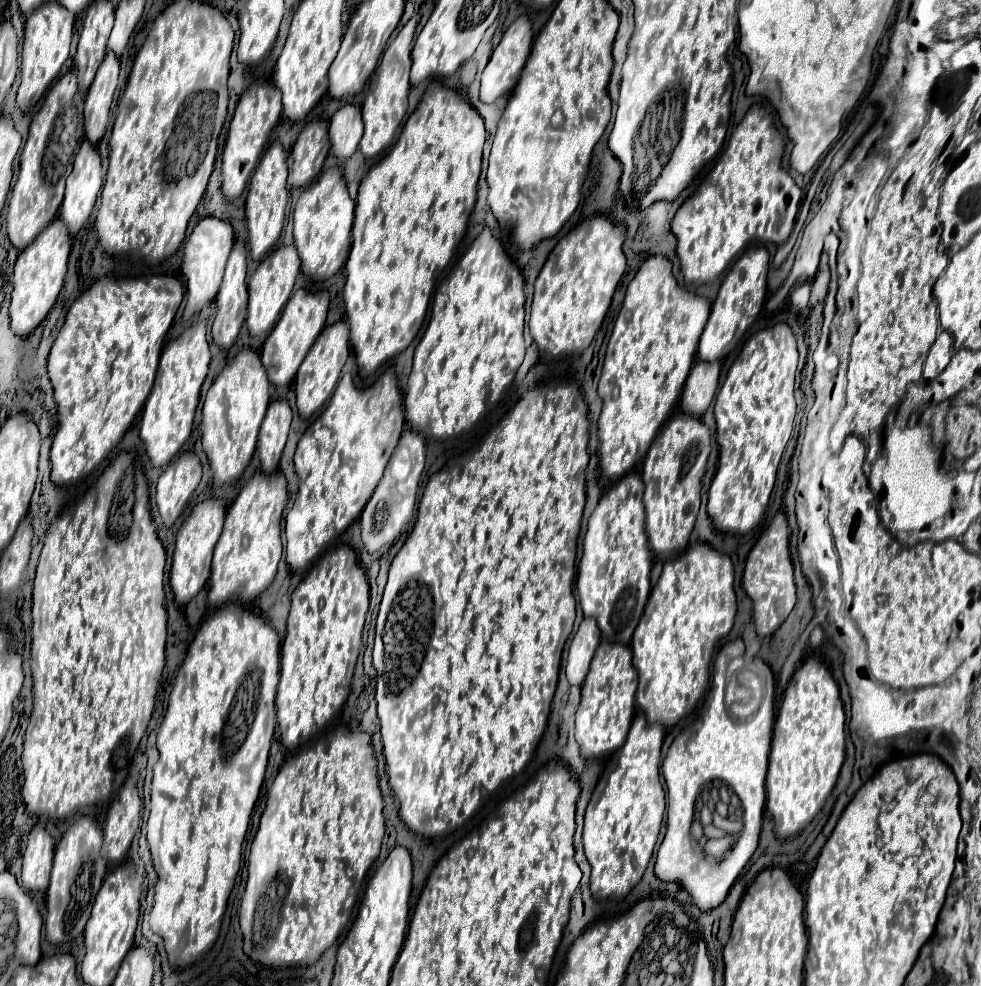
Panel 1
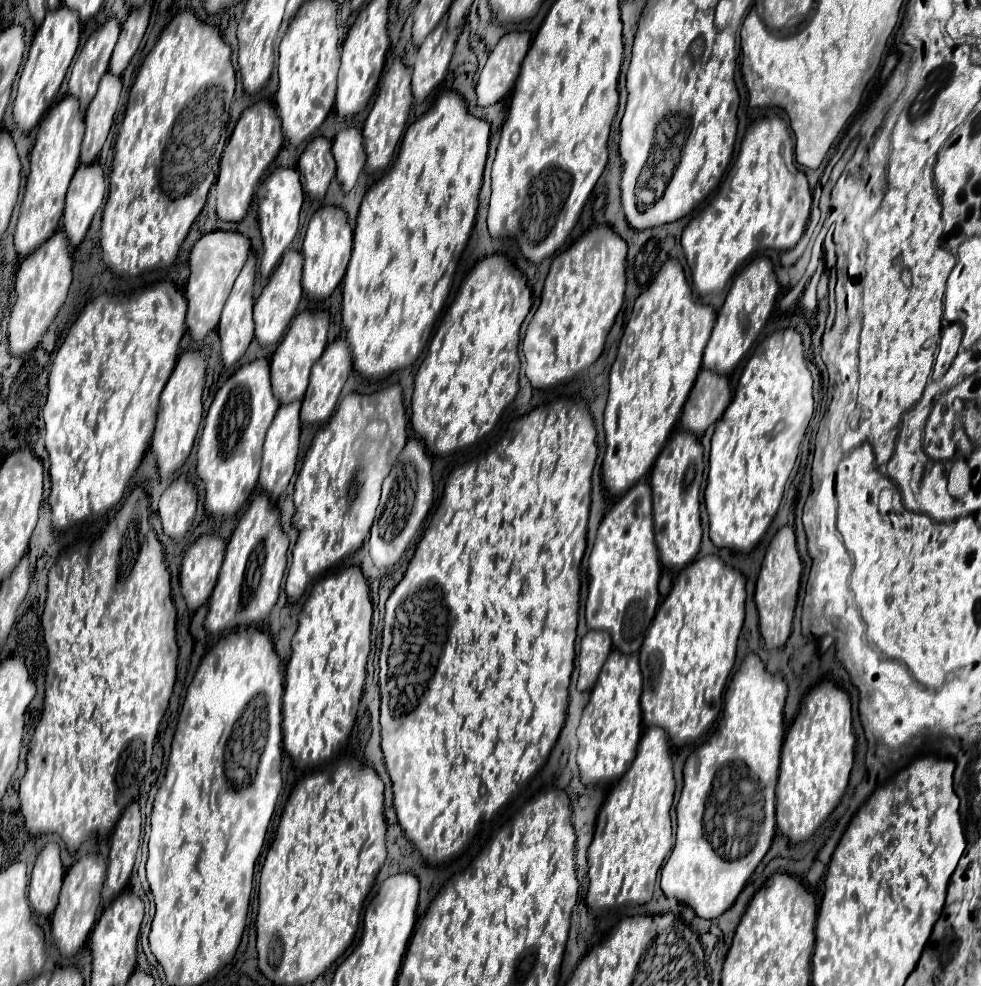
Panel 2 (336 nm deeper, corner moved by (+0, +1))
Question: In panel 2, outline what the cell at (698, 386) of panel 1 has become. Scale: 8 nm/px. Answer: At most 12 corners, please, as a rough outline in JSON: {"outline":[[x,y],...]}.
{"outline":[[701,369],[683,407],[681,427],[701,437],[721,419],[727,377]]}

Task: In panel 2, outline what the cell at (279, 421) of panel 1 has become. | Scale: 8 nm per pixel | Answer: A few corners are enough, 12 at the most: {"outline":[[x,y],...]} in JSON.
{"outline":[[301,401],[281,405],[263,445],[259,485],[275,501],[293,477]]}

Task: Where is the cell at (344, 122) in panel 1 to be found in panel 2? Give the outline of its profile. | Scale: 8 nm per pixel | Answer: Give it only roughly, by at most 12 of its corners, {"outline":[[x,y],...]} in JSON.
{"outline":[[357,127],[333,139],[337,179],[347,193],[365,165]]}

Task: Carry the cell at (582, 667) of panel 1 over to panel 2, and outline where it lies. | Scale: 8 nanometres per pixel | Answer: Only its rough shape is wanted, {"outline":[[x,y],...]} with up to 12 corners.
{"outline":[[589,631],[579,649],[577,689],[587,691],[611,651],[607,631]]}

